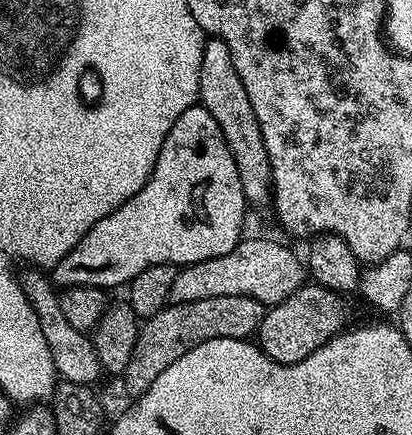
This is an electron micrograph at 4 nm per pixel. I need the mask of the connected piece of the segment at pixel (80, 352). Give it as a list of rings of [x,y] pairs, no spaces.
[[[43,271],[27,272],[31,273],[22,274],[21,284],[27,290],[27,298],[30,299],[31,306],[35,308],[35,314],[41,327],[41,335],[45,335],[45,343],[49,343],[49,351],[53,355],[53,367],[55,368],[56,374],[64,381],[72,381],[78,385],[86,385],[88,387],[94,386],[96,384],[94,381],[99,376],[104,376],[105,370],[101,359],[97,359],[97,351],[95,350],[95,345],[91,342],[90,336],[81,331],[77,331],[77,327],[72,327],[69,324],[69,319],[65,319],[65,315],[61,312],[61,307],[59,306],[59,293],[53,284],[52,278]]]

